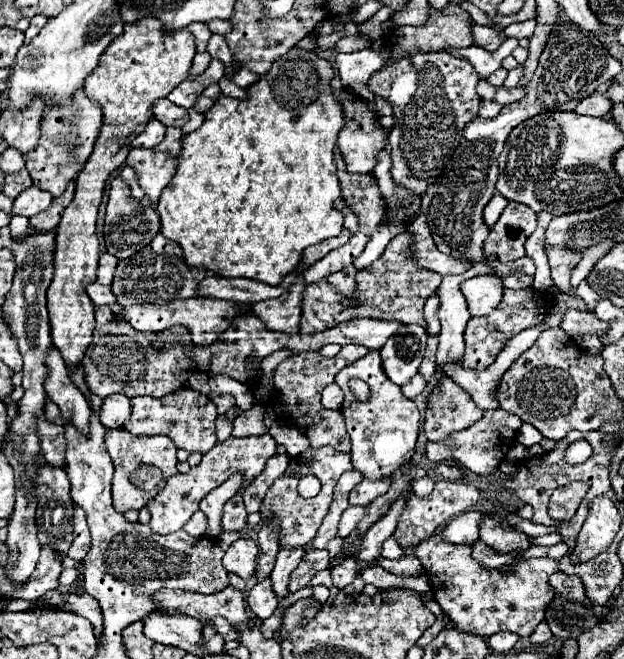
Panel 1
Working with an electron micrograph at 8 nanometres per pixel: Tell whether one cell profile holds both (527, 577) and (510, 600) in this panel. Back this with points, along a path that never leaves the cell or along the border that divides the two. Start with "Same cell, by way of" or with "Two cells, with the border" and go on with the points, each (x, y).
Same cell, by way of (522, 592)

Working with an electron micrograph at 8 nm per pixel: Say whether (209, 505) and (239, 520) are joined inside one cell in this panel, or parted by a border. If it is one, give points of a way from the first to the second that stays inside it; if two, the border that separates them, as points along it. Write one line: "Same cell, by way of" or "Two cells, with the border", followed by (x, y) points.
Two cells, with the border (222, 531), (221, 519), (223, 516), (224, 504), (230, 498), (232, 498), (234, 494), (240, 492)

